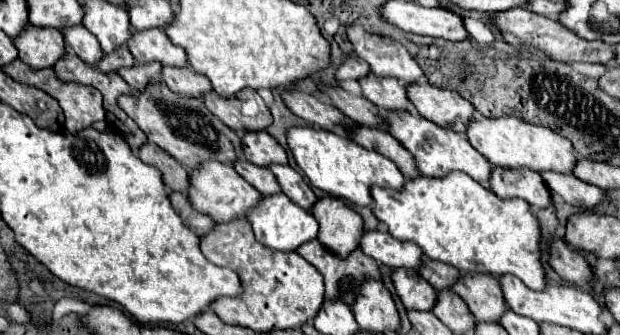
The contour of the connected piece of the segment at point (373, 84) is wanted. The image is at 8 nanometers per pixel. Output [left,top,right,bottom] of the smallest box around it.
[359,73,411,111]

